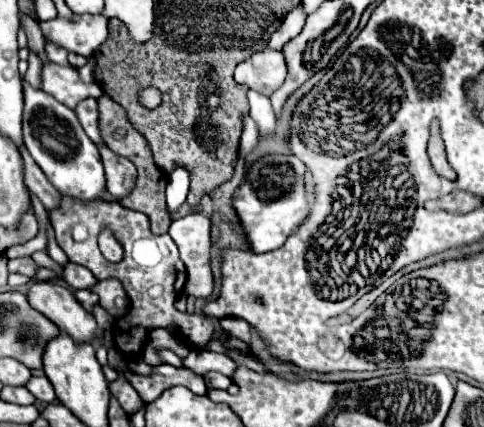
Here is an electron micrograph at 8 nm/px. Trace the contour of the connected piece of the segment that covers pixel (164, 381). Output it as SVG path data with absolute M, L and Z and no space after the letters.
M154 367L154 371L150 375L134 375L130 369L124 371L124 379L140 393L142 401L152 403L154 399L158 399L162 395L162 391L182 385L188 387L192 393L204 395L206 393L206 385L204 379L198 377L192 371L184 371L184 369L174 369L174 367Z

